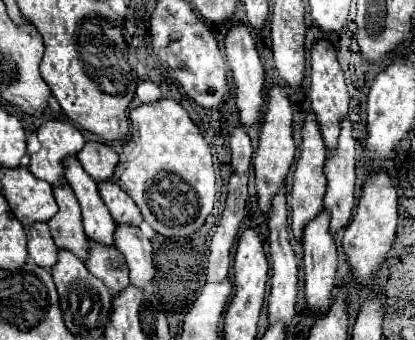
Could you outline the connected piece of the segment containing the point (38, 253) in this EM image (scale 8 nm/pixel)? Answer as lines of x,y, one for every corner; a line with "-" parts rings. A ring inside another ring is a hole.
37,222
29,226
27,230
27,248
29,248
29,258
41,266
51,270
57,264
57,246
51,238
49,226
45,222

